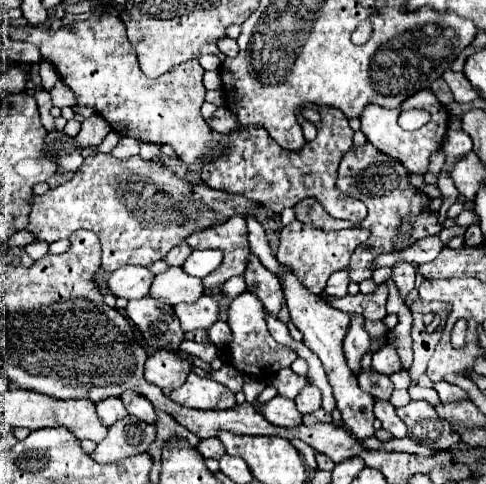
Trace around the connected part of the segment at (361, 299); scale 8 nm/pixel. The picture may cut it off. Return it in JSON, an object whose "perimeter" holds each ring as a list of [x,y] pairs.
{"perimeter":[[[380,284],[376,288],[376,292],[372,294],[346,294],[342,298],[334,298],[332,304],[334,308],[342,310],[342,312],[348,312],[348,314],[362,314],[366,320],[382,320],[386,316],[386,298],[388,298],[388,286],[386,284]]]}

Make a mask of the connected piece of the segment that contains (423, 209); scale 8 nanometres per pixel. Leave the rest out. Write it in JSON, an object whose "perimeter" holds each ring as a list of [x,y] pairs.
{"perimeter":[[[368,142],[362,148],[348,150],[346,156],[340,160],[336,188],[346,192],[348,196],[354,196],[354,198],[362,200],[368,206],[368,216],[362,222],[362,228],[368,230],[370,236],[368,236],[366,244],[356,248],[356,252],[352,256],[352,262],[350,262],[350,278],[352,278],[352,282],[362,282],[362,280],[370,278],[374,258],[378,254],[392,252],[396,230],[402,224],[404,216],[408,216],[408,214],[416,216],[414,218],[414,240],[440,232],[438,216],[428,212],[430,198],[426,194],[420,194],[420,192],[414,190],[414,186],[408,180],[408,172],[404,170],[404,166],[400,162],[396,162],[394,158],[382,154],[380,150],[376,150]]]}

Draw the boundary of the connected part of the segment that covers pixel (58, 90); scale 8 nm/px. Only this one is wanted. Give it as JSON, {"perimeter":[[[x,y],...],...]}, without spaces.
{"perimeter":[[[58,80],[58,82],[54,84],[54,88],[50,90],[50,94],[52,94],[52,102],[54,102],[54,106],[58,106],[58,108],[74,106],[74,104],[76,104],[72,90],[70,90],[62,80]]]}

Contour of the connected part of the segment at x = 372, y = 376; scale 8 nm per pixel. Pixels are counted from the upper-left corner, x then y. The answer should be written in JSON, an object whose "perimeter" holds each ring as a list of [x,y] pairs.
{"perimeter":[[[362,370],[358,374],[358,384],[364,392],[368,392],[370,396],[380,398],[380,400],[390,400],[392,390],[394,390],[390,378],[386,374],[378,374],[374,370]]]}

